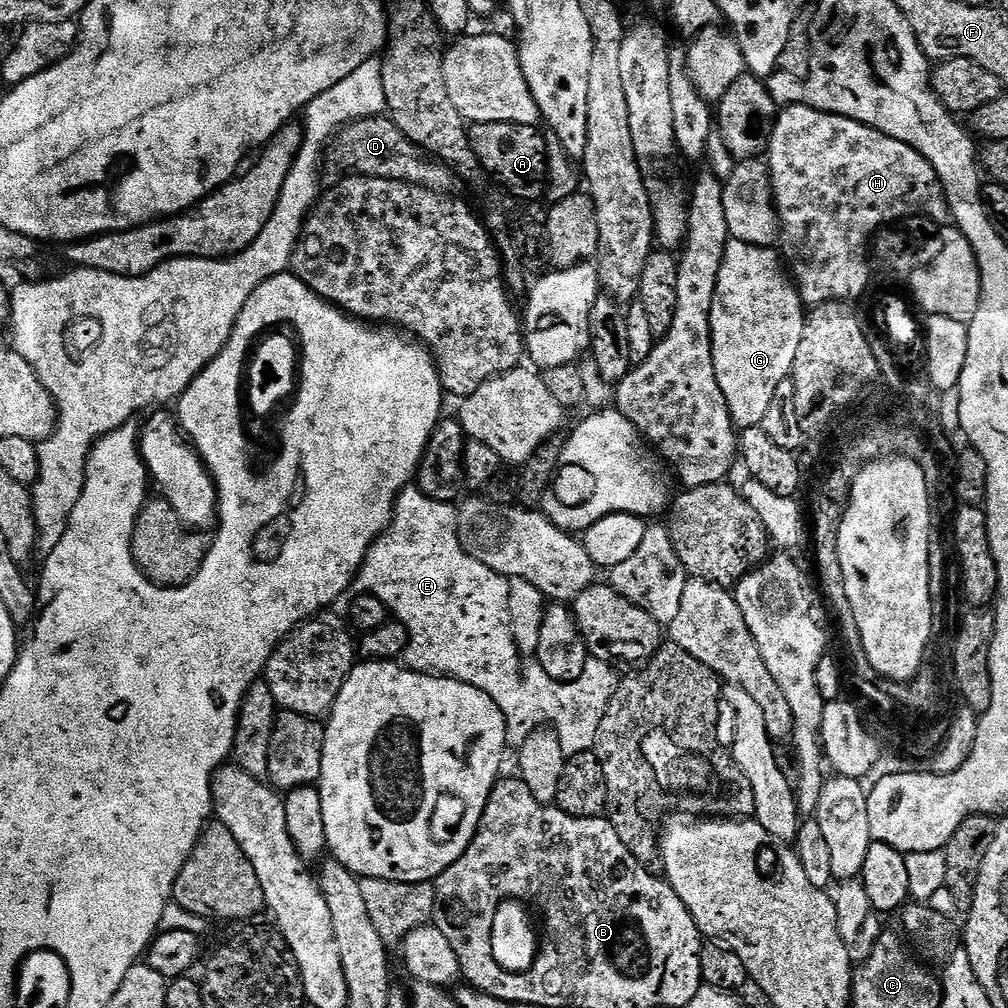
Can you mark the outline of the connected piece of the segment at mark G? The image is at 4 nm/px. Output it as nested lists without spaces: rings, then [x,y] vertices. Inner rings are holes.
[[[729,239],[709,314],[716,382],[732,423],[740,430],[763,425],[774,390],[791,377],[794,354],[802,342],[806,306],[781,257],[772,250]]]

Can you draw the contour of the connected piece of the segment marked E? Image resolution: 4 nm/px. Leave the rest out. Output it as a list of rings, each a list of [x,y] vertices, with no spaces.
[[[409,486],[400,491],[392,523],[370,546],[360,573],[352,582],[353,595],[378,598],[389,613],[406,626],[408,645],[402,657],[403,667],[409,672],[422,672],[460,680],[482,691],[498,706],[504,716],[504,726],[509,737],[522,742],[540,727],[551,726],[559,739],[565,757],[591,751],[597,740],[598,726],[605,716],[613,694],[619,684],[619,675],[607,661],[591,659],[582,677],[570,683],[543,682],[535,684],[524,677],[520,669],[522,653],[516,649],[512,628],[508,625],[508,581],[490,566],[482,566],[478,558],[466,554],[456,533],[455,503],[434,502],[422,494],[419,486]]]

